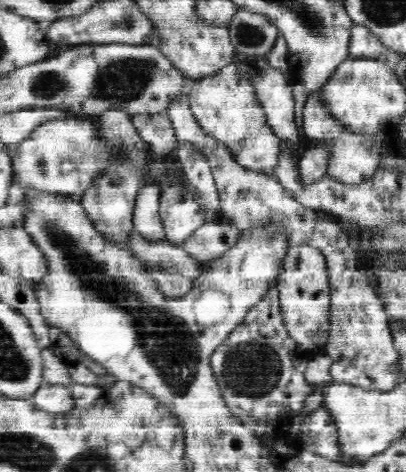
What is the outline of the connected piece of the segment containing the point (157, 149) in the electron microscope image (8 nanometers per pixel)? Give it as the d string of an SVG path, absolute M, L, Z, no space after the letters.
M166 110L155 114L135 114L133 125L140 133L141 139L148 142L153 156L163 158L175 152L179 138L176 137L176 128Z

